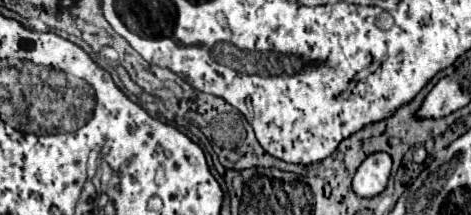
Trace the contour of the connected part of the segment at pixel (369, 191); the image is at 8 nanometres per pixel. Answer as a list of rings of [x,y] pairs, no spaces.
[[[387,152],[369,154],[353,176],[353,190],[359,196],[371,198],[385,190],[391,172],[391,156]]]

